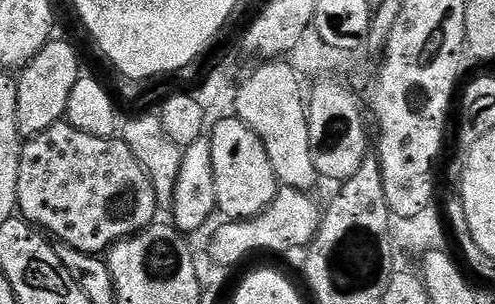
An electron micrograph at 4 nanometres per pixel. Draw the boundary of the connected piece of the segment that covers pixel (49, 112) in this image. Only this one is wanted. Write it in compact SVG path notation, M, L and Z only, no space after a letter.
M52 39L44 45L31 62L18 73L18 123L25 138L46 131L54 123L65 120L70 103L70 91L82 75L80 57L68 41Z

